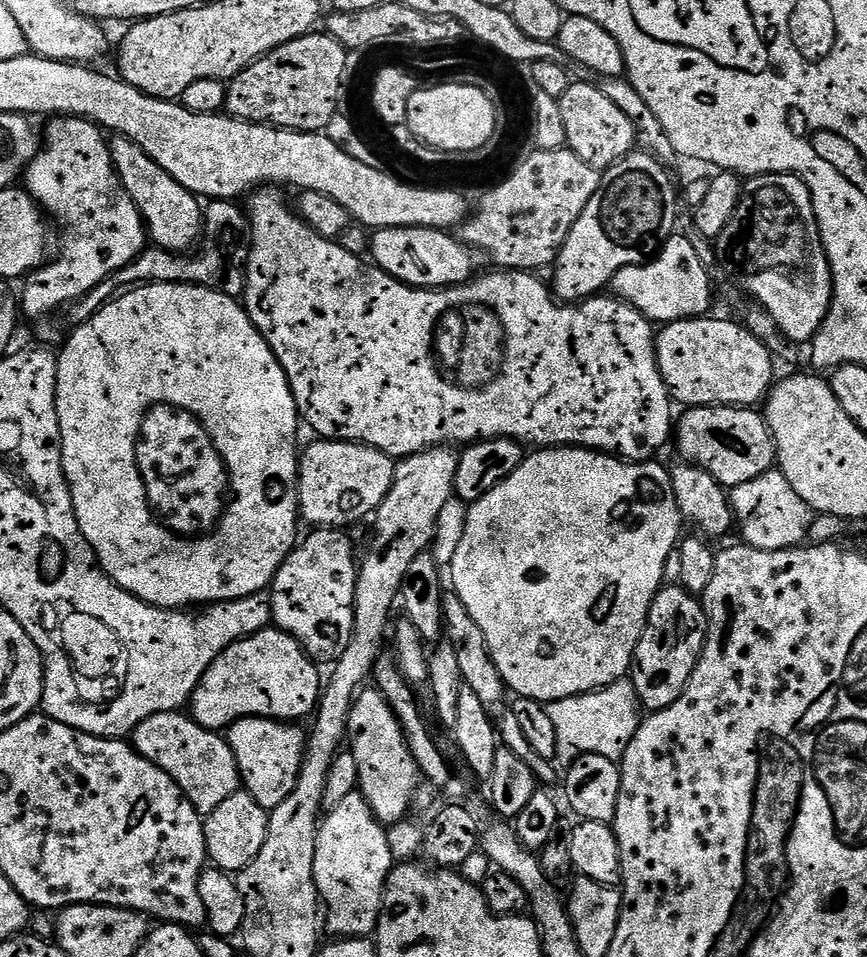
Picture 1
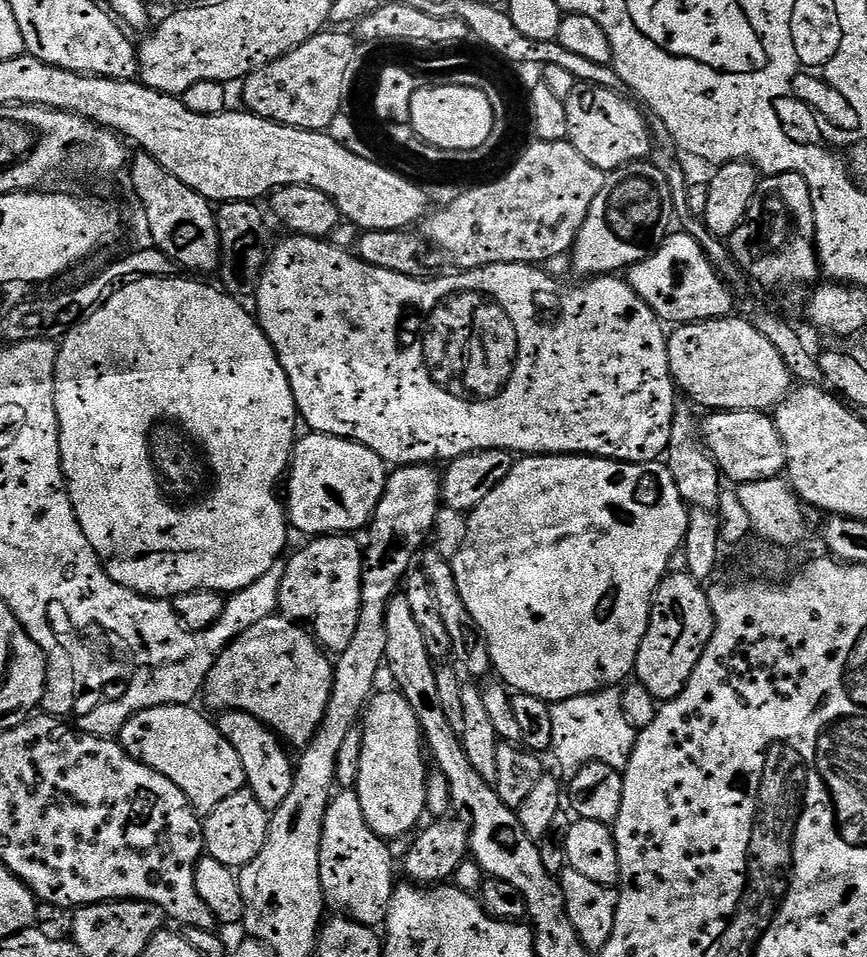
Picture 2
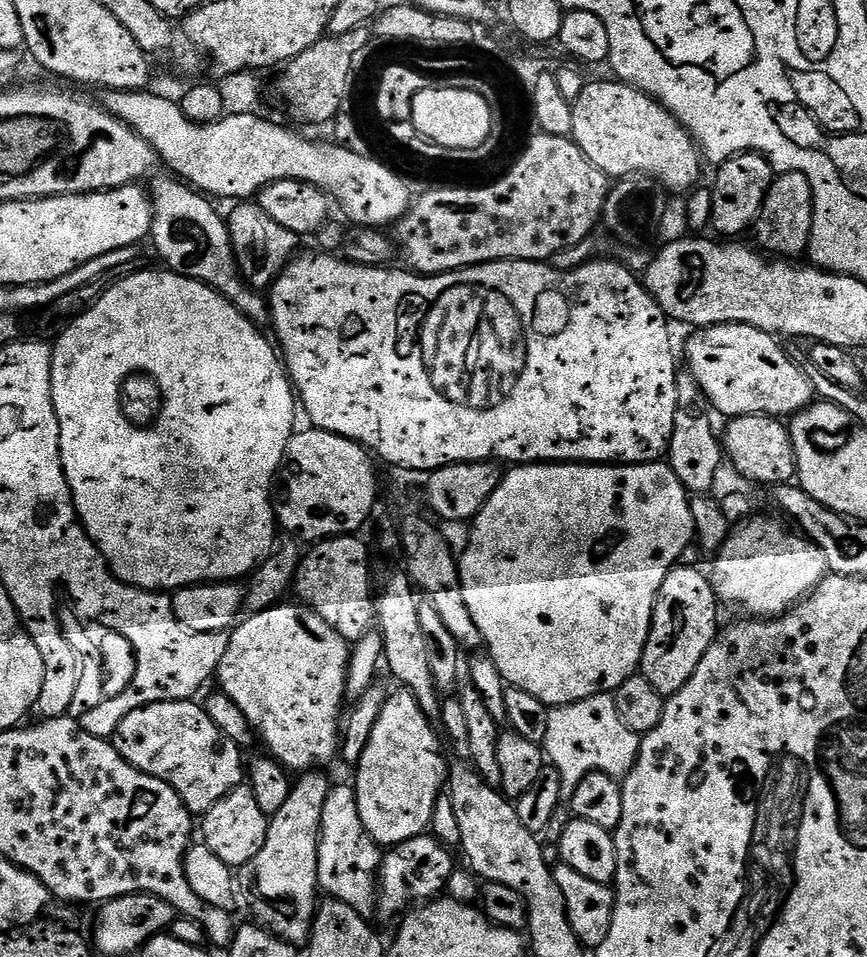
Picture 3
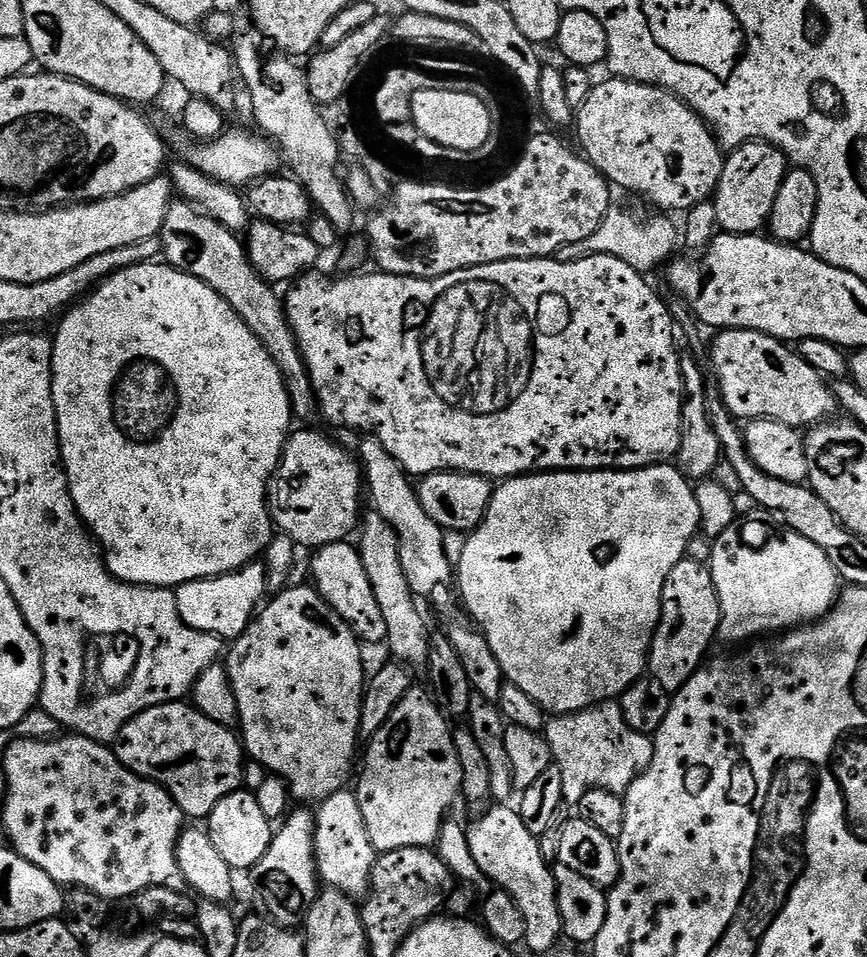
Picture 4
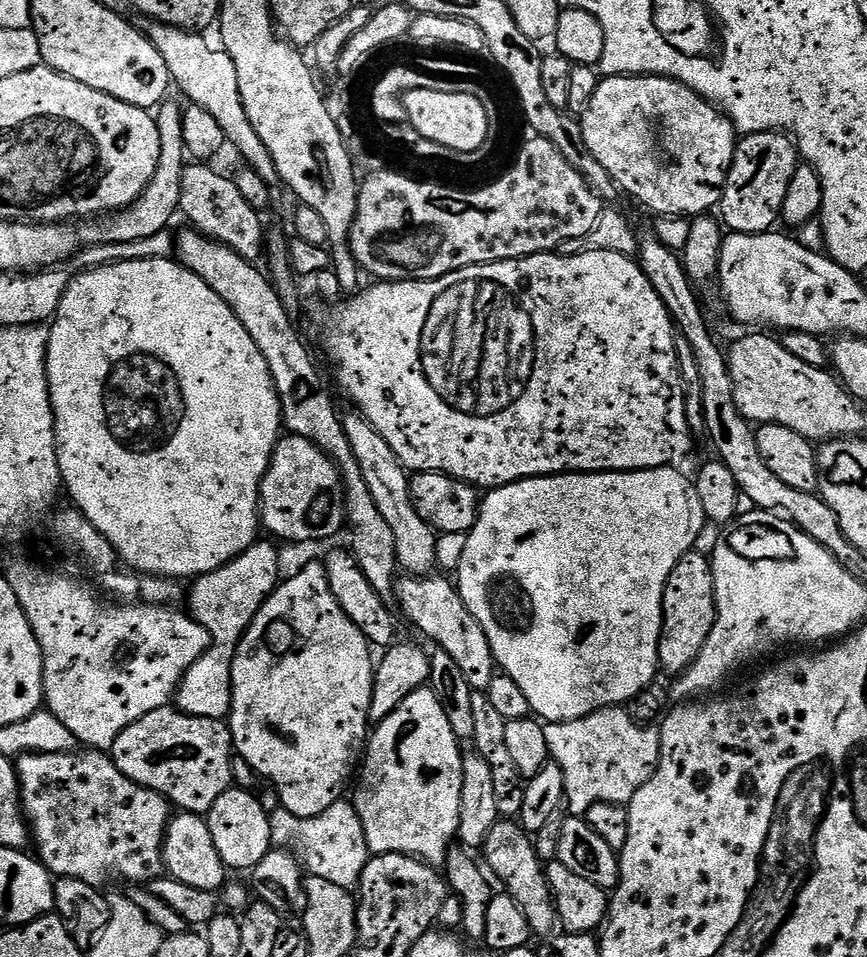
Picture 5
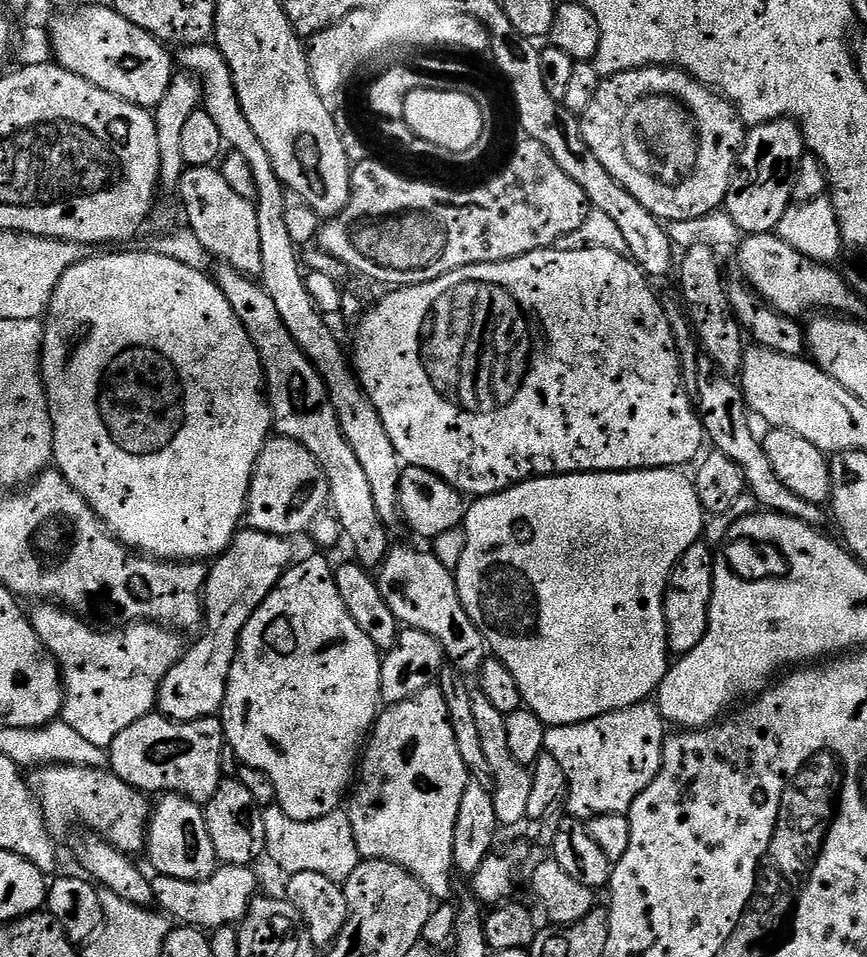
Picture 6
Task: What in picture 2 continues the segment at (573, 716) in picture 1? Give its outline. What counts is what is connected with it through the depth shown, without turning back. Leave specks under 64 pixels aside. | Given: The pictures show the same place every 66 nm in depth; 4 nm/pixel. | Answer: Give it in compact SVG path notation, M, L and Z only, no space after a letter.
M615 687L594 692L591 696L579 696L569 700L555 701L550 707L550 719L554 726L551 755L568 778L576 775L582 766L590 762L606 762L610 766L623 768L636 745L637 729L632 729L624 713L624 700Z

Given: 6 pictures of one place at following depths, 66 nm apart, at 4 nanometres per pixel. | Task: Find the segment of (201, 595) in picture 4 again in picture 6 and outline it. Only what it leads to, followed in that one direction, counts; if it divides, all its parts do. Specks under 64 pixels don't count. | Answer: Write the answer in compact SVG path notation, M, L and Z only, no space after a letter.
M241 530L230 547L211 561L203 594L203 623L206 628L208 624L208 637L196 644L196 652L202 659L208 660L212 656L214 663L227 665L235 658L240 635L242 630L246 630L246 622L250 622L254 610L266 602L268 595L293 563L294 555L288 544L291 543L282 536Z

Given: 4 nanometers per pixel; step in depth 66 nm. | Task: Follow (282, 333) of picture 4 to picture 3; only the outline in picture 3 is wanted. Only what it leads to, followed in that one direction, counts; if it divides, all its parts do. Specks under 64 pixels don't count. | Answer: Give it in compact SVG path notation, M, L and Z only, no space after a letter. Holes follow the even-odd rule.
M168 176L151 177L152 188L152 234L150 244L165 260L167 267L191 280L202 282L208 288L225 296L228 301L247 320L257 326L264 326L270 320L270 304L264 300L259 291L253 290L244 283L236 271L236 259L230 242L228 226L223 215L216 213L216 208L207 195L189 186L179 178ZM172 179L172 180L171 180ZM212 203L212 204L211 204Z

